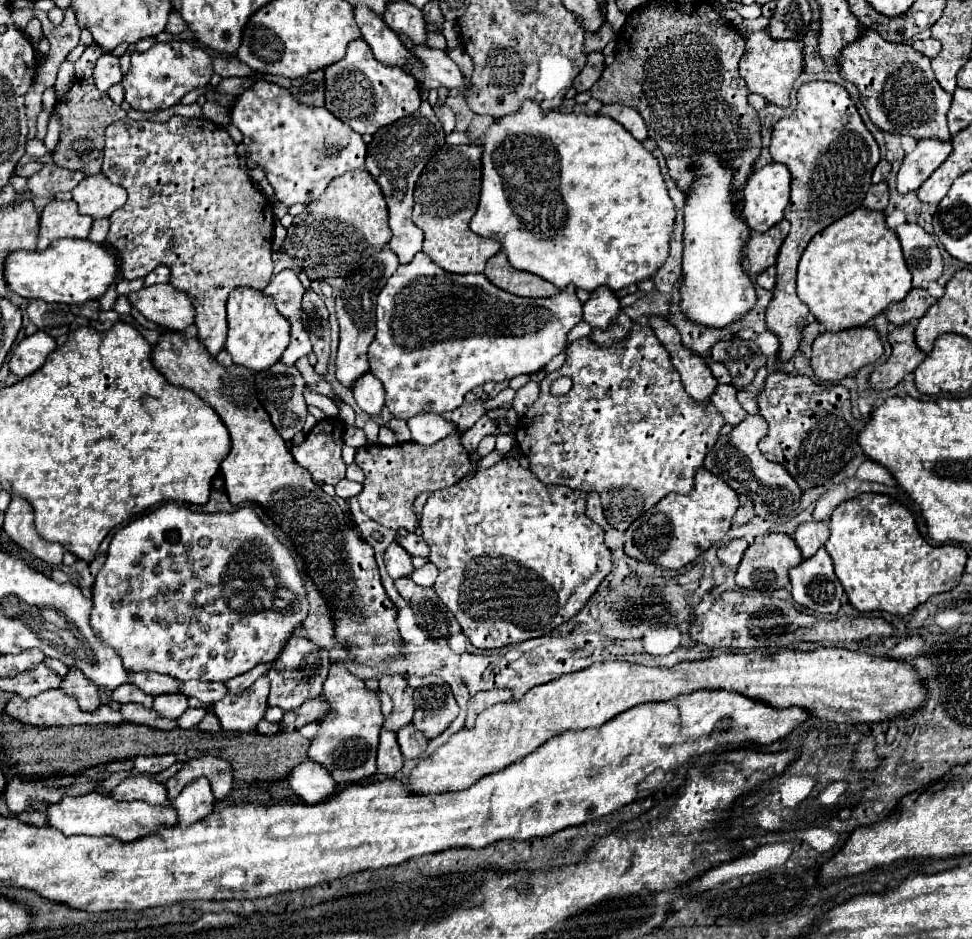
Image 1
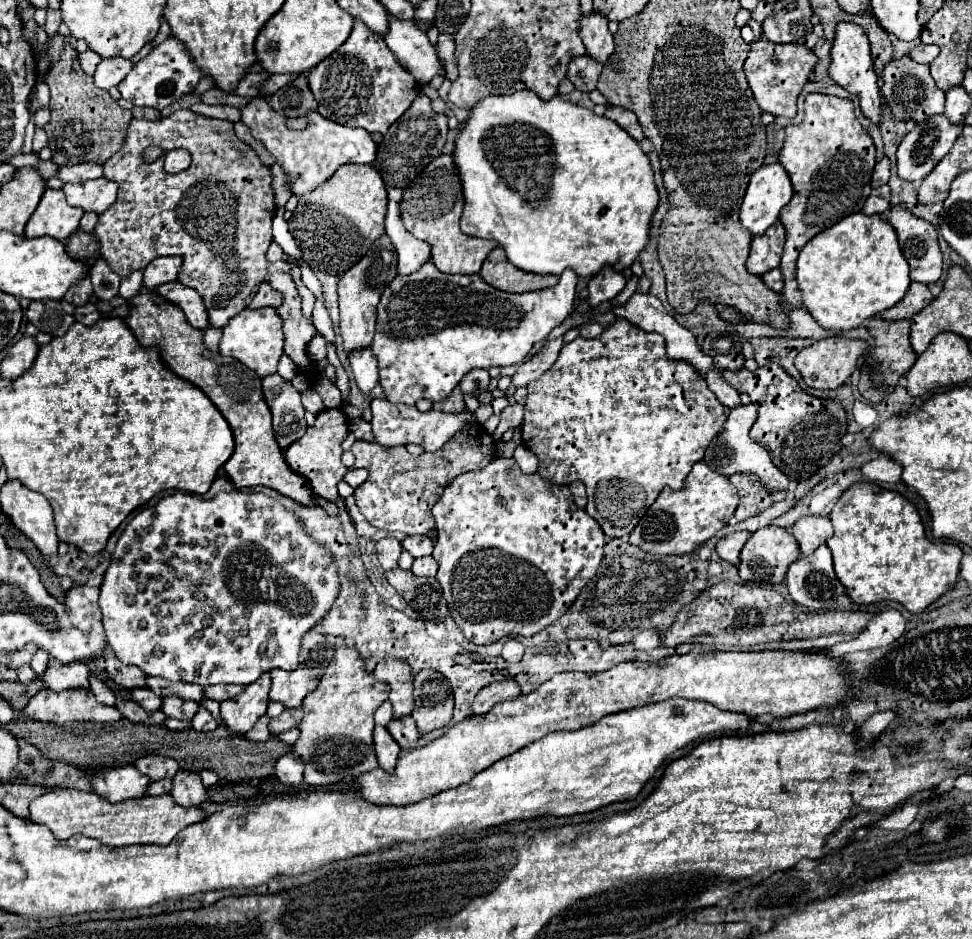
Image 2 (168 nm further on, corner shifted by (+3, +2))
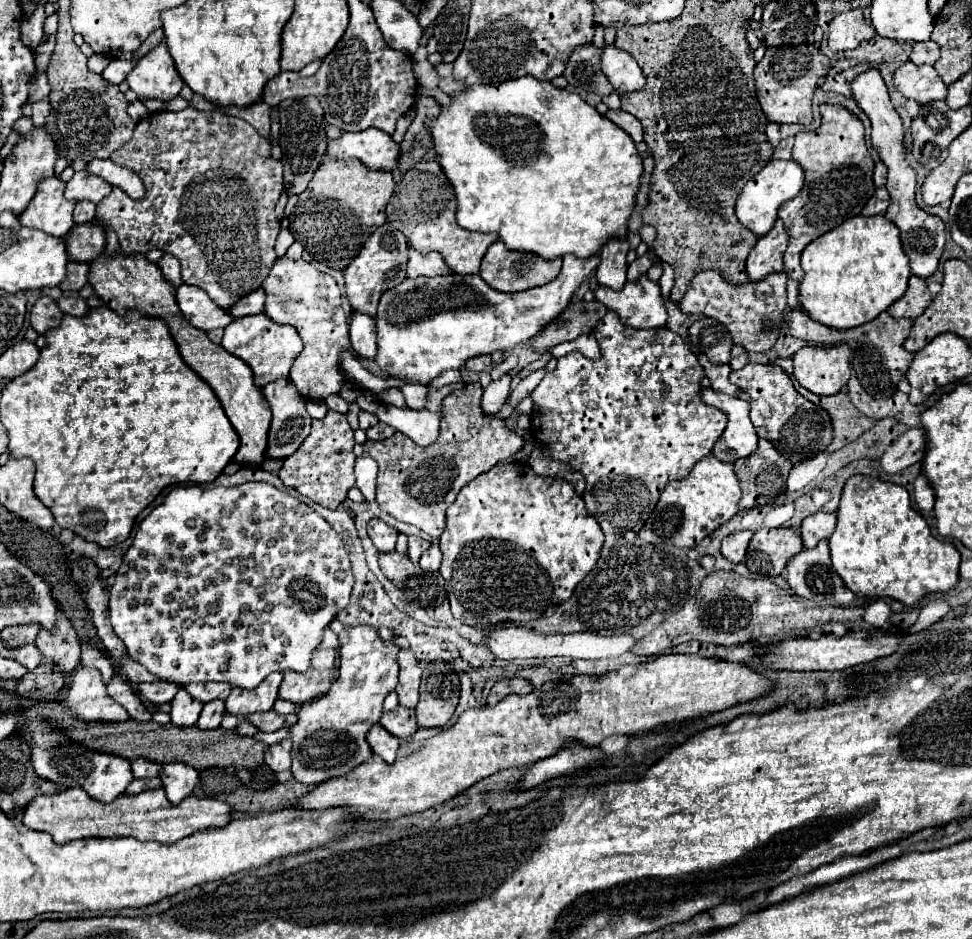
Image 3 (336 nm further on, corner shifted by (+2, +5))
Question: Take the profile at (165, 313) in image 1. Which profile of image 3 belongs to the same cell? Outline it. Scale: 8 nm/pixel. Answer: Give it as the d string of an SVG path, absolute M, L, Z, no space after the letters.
M181 283L177 287L177 303L185 319L203 331L211 331L217 327L227 327L233 321L233 315L217 309L217 305L209 299L209 295L193 285Z

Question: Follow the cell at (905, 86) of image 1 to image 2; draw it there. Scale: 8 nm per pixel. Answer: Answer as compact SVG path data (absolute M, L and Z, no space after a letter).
M900 58L900 60L892 60L890 64L886 64L880 88L882 88L884 102L892 108L896 118L920 122L920 120L926 120L928 116L944 112L944 92L936 88L928 66L918 64L912 58Z

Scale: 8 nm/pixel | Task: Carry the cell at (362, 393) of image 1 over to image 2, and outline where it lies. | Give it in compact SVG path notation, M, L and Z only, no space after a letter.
M370 346L352 350L348 358L350 358L350 368L352 368L358 388L362 392L370 392L378 382L378 362L376 362Z

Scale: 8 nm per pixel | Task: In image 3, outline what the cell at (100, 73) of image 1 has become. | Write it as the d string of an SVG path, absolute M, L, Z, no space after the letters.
M111 59L109 65L105 67L105 71L101 73L101 77L113 85L119 85L127 75L129 71L135 67L133 61L125 61L125 59Z

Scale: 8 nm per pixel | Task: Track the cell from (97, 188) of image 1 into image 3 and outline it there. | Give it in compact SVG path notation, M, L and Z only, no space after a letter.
M77 171L65 187L65 197L67 199L75 199L75 201L91 201L91 203L99 203L103 197L107 197L111 193L111 185L97 177L97 175L89 175L85 171Z

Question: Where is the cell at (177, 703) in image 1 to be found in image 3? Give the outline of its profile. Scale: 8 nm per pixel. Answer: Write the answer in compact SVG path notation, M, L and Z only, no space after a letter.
M179 687L177 695L171 701L171 723L179 725L179 727L191 727L197 723L199 713L201 713L203 703L189 697L189 693L185 693L183 687Z

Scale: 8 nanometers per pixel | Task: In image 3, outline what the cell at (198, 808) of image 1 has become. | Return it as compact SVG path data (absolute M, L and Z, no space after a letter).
M167 763L161 773L163 789L171 803L179 803L185 797L193 795L193 789L199 783L199 773L185 763Z

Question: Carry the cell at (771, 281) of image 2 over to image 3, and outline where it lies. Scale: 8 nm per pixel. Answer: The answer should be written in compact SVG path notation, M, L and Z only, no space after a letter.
M703 271L691 281L691 287L679 307L683 313L703 313L721 321L729 329L735 345L743 345L747 351L763 353L773 347L779 337L779 329L783 327L783 313L787 307L785 283L787 275L783 271L771 273L761 281L749 281L741 287L723 281L717 271Z

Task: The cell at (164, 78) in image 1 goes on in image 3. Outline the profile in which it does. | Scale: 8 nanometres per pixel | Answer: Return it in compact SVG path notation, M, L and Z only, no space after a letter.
M159 43L143 59L137 61L135 69L127 75L129 89L137 93L137 99L161 99L171 101L179 95L183 79L177 73L175 61L167 49L167 43Z

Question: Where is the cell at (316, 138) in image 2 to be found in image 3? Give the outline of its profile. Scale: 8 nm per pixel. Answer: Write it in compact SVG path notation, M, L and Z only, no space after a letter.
M365 129L361 133L341 131L337 139L327 139L329 149L325 153L327 159L349 159L355 157L371 169L393 171L397 165L399 145L391 139L391 135L379 129Z

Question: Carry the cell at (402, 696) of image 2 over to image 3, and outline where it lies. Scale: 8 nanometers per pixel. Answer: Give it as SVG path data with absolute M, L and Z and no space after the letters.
M399 649L399 683L397 683L397 695L401 707L417 707L419 699L419 679L421 679L421 665L415 659L411 649Z

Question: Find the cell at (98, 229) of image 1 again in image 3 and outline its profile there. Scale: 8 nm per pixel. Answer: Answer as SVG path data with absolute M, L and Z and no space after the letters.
M91 201L77 203L77 207L73 211L73 219L75 219L75 223L91 223L91 221L95 221L95 205Z

